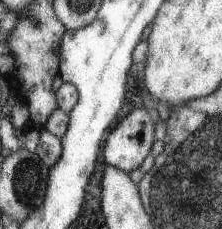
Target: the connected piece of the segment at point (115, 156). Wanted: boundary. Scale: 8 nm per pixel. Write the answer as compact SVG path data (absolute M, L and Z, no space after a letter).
M144 107L127 112L106 136L102 158L106 165L129 173L148 154L154 142L154 124Z

